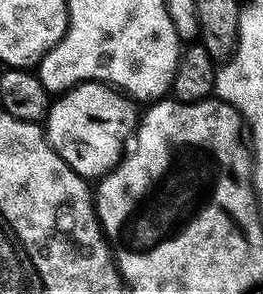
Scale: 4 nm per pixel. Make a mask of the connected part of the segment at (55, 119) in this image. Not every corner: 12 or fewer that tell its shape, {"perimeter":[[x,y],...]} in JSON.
{"perimeter":[[83,81],[51,104],[46,140],[101,179],[127,152],[135,102]]}

